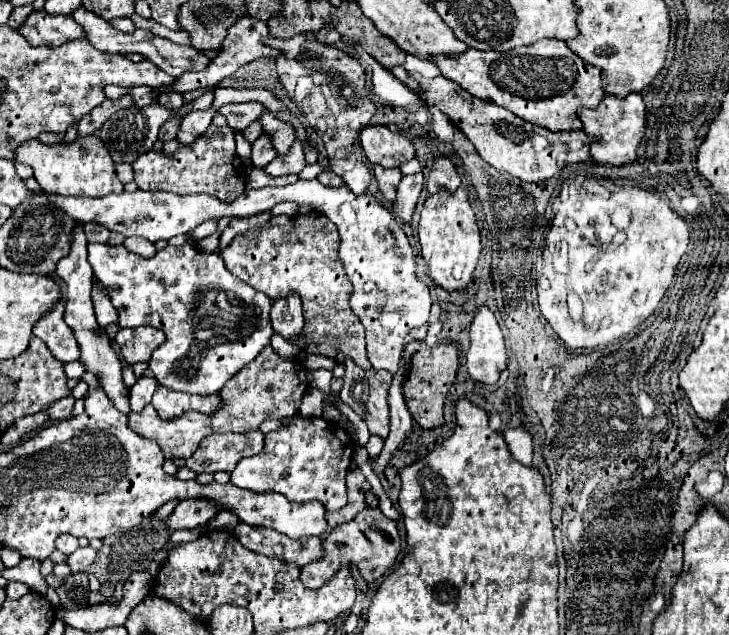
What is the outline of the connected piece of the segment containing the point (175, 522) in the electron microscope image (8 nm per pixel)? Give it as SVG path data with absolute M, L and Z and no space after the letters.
M184 500L178 502L174 512L166 518L168 532L174 530L192 530L206 524L212 516L216 516L218 508L208 500Z

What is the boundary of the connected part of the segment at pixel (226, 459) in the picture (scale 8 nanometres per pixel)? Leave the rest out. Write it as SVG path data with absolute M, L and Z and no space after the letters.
M244 432L244 434L214 434L208 436L200 448L186 460L186 468L196 474L202 472L232 472L236 462L246 456L254 456L264 446L264 434Z

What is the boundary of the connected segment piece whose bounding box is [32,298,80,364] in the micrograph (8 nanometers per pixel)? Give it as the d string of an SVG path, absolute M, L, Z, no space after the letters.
M60 298L56 302L56 308L52 308L50 312L46 312L36 324L34 324L34 336L38 336L40 340L46 342L46 346L50 348L50 352L62 360L64 364L78 360L80 350L76 344L76 338L72 334L72 330L66 326L62 314L64 314L64 304L66 300Z

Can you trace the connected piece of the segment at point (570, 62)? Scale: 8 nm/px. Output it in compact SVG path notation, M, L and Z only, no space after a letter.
M538 40L512 52L480 52L468 50L460 56L436 56L432 64L442 76L460 84L472 96L494 102L522 120L544 126L552 132L580 130L578 108L596 108L606 96L600 84L600 70L592 64L584 66L562 40Z

